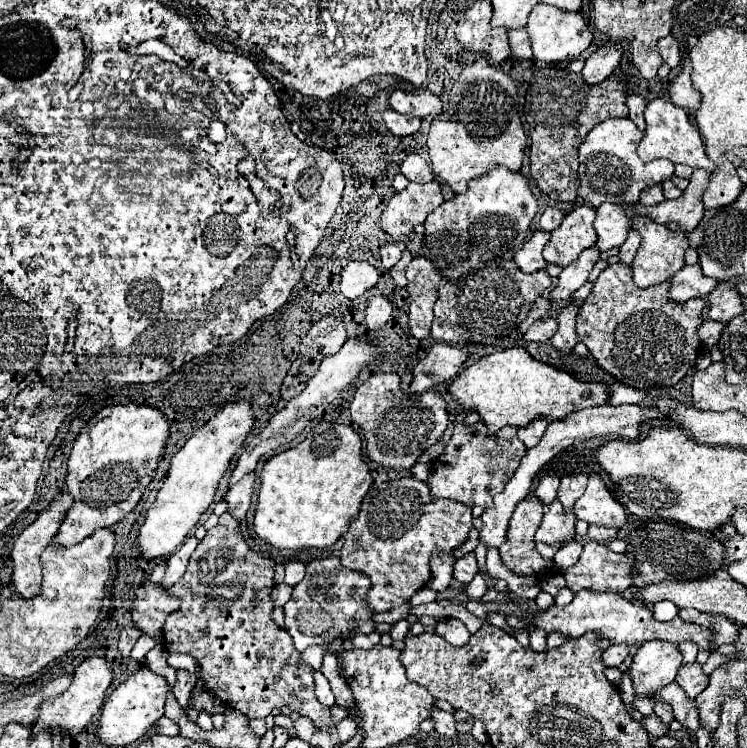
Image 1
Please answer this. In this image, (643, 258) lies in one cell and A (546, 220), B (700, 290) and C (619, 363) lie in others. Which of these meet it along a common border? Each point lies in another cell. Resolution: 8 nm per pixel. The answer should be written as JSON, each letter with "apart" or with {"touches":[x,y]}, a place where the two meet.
{"A":"apart","B":{"touches":[676,272]},"C":{"touches":[647,286]}}

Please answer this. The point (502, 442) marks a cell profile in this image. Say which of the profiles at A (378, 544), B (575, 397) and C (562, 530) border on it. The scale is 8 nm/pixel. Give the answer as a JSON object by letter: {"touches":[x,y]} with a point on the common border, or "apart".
{"A":{"touches":[445,497]},"B":{"touches":[498,431]},"C":"apart"}

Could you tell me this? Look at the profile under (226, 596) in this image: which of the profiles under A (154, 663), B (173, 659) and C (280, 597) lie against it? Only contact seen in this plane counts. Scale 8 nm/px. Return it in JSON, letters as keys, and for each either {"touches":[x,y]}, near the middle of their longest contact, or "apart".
{"A":{"touches":[165,648]},"B":{"touches":[184,653]},"C":{"touches":[270,597]}}

